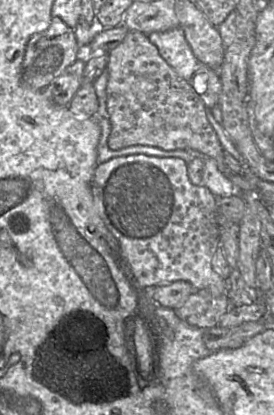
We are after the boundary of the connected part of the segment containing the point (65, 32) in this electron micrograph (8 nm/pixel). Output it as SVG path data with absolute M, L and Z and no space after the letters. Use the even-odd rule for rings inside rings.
M60 17L51 18L48 29L35 33L29 39L22 62L22 80L36 90L44 90L55 78L80 58L80 47L74 31Z

